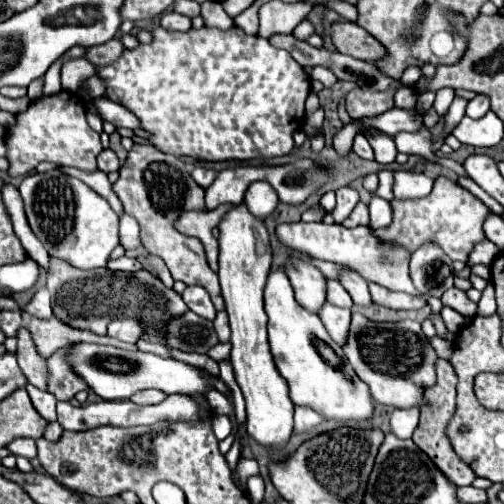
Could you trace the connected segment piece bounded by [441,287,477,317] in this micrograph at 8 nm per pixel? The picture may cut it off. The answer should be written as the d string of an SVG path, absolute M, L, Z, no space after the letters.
M451 287L449 291L445 291L445 295L441 297L441 301L443 301L443 305L455 309L455 311L461 313L461 315L473 317L475 311L477 311L477 305L475 305L473 301L469 301L467 295L465 295L465 291L461 291L461 289L457 289L457 287Z

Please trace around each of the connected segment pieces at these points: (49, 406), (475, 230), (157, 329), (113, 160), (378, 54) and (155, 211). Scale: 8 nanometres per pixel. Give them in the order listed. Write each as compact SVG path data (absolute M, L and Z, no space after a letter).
M27 385L27 393L29 393L35 409L41 411L41 415L47 417L49 421L55 421L53 419L53 407L55 407L55 401L57 401L55 395L49 393L49 391L41 391L41 389L33 387L33 385Z
M437 177L431 195L413 201L393 199L391 207L393 223L383 229L373 229L373 235L379 235L379 239L389 239L389 243L397 243L397 247L405 247L405 251L411 255L417 251L417 247L421 247L421 243L437 243L453 261L465 263L475 245L487 239L483 223L491 215L491 209L449 177Z
M51 259L47 273L47 289L53 297L53 311L71 327L87 329L97 335L107 333L107 325L115 319L137 319L143 327L141 339L151 343L167 343L165 327L171 319L181 317L189 311L183 297L175 289L167 289L159 277L153 277L149 271L141 269L137 273L109 271L107 267L81 271L69 267L63 259Z
M103 149L103 151L99 153L99 157L97 157L97 165L99 165L101 171L111 173L111 171L117 171L117 169L119 169L119 159L117 159L115 151Z
M351 21L335 23L331 29L331 37L335 47L353 59L377 63L389 57L385 47L381 47L381 43L377 43L373 35L369 35L357 23L351 23Z
M135 143L127 155L125 165L119 169L119 179L113 183L113 191L121 199L125 213L137 219L145 249L167 263L173 279L179 279L185 285L201 285L211 295L215 309L225 309L219 277L211 271L207 263L203 243L197 237L183 235L173 227L173 223L185 211L207 211L205 189L195 183L187 165L175 155L167 155L153 147Z

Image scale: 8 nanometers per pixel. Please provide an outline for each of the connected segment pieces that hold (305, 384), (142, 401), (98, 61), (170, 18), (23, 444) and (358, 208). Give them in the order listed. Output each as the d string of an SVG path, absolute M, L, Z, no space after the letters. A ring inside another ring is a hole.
M271 271L265 285L265 313L269 315L269 345L277 371L289 385L289 395L295 405L311 407L327 421L365 421L373 417L375 403L369 395L369 387L355 375L353 367L345 361L343 349L329 339L321 319L303 309L293 295L293 287L283 271ZM317 343L331 347L337 357L343 359L343 367L335 369L317 351Z
M147 389L147 391L139 391L131 397L133 403L137 405L155 405L155 403L161 403L167 395L163 391L157 391L157 389Z
M111 39L109 43L89 47L87 59L95 65L107 65L107 63L115 63L115 59L119 59L123 55L123 51L125 51L123 43L119 39Z
M165 13L161 17L161 27L167 31L187 31L191 29L191 19L179 13Z
M13 439L13 443L9 443L9 453L13 455L21 455L21 457L27 457L27 459L35 459L37 457L37 447L35 447L35 441L33 439Z
M359 201L355 205L355 209L351 211L351 215L343 221L345 227L359 227L359 225L369 225L369 209L363 201Z

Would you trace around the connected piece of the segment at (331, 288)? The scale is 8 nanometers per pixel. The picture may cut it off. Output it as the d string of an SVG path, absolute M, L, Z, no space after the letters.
M327 279L327 301L337 307L349 307L349 309L353 307L349 293L335 279Z

